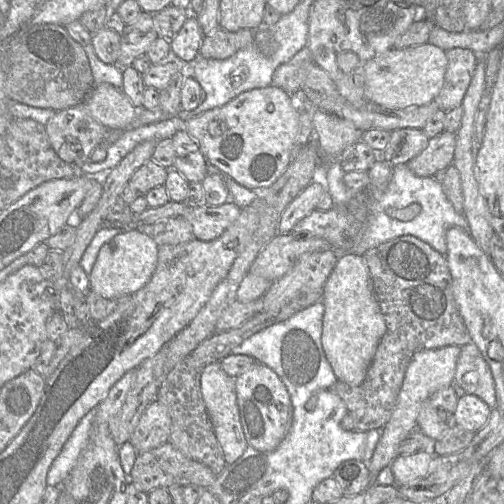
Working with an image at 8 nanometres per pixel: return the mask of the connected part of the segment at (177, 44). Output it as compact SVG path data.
M189 15L177 35L169 41L172 54L191 66L199 56L203 36L196 17Z

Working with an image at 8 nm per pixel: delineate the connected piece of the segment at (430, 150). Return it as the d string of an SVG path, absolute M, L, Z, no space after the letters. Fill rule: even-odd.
M443 132L429 139L426 148L407 163L420 177L433 177L453 164L456 133Z

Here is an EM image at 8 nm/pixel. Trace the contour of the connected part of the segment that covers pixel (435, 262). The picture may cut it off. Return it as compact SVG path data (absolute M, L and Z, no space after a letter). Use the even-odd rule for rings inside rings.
M405 235L371 248L363 257L369 269L375 297L385 320L386 332L377 347L364 381L355 387L341 381L335 385L335 392L345 402L348 412L355 420L353 431L358 432L382 429L390 420L407 366L415 352L446 346L463 347L471 342L468 329L454 300L452 277L444 255L419 238Z

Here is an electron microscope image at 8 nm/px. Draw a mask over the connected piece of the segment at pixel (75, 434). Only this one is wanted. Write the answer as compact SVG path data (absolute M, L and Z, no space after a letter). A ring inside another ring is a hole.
M98 408L91 409L78 423L60 454L52 463L48 475L48 486L61 486L73 470L80 455L87 448Z

